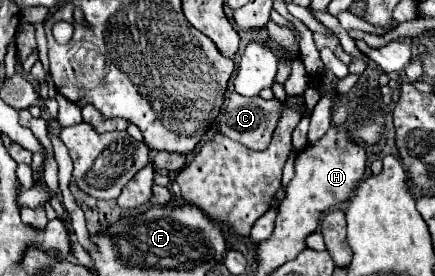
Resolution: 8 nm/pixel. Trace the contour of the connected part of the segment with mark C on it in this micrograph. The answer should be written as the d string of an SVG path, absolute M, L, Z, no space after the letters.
M232 92L228 106L220 114L220 132L252 150L264 150L276 128L282 102L246 98Z

